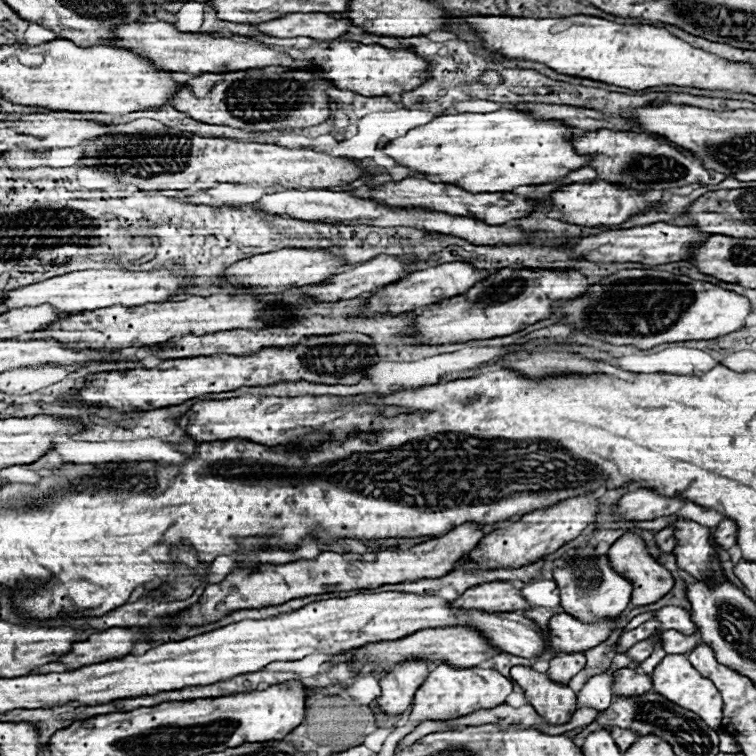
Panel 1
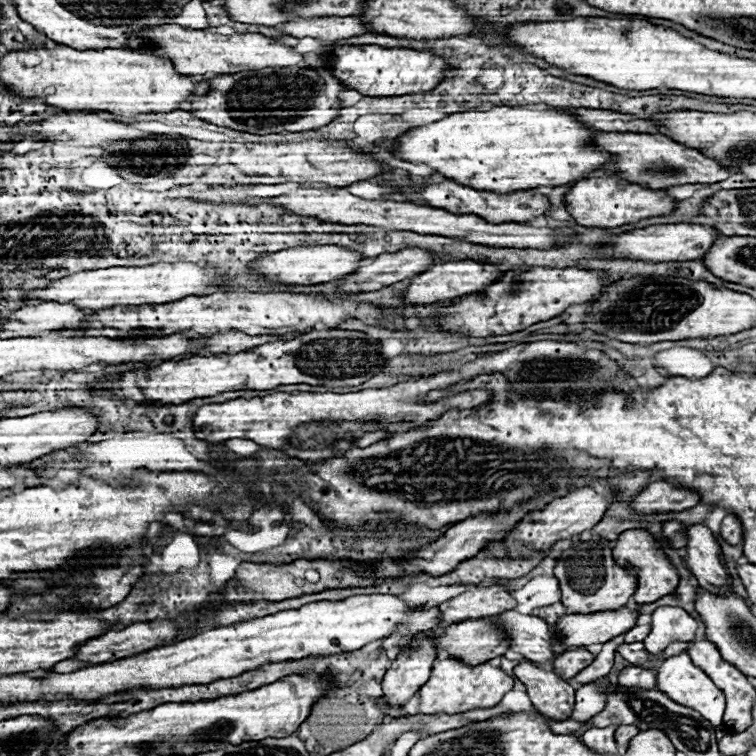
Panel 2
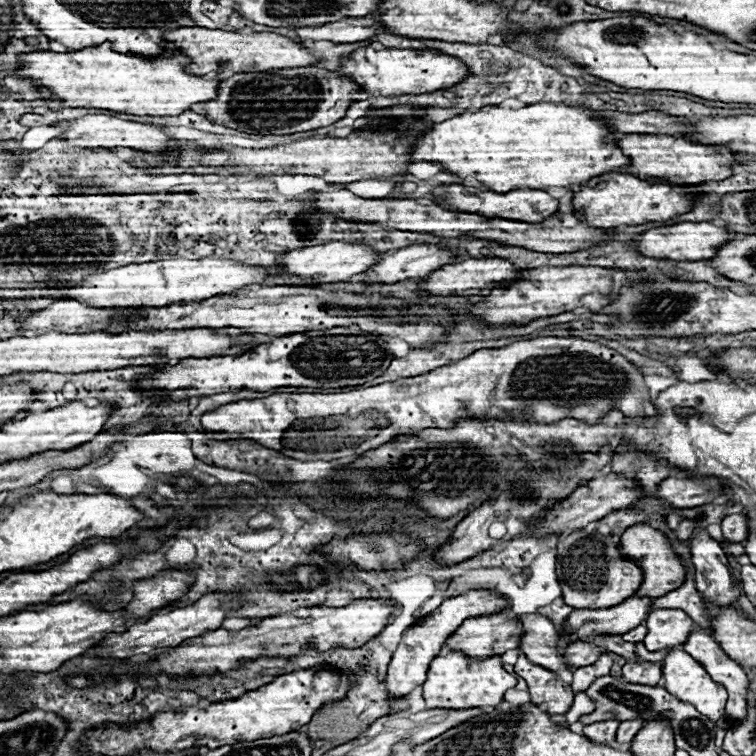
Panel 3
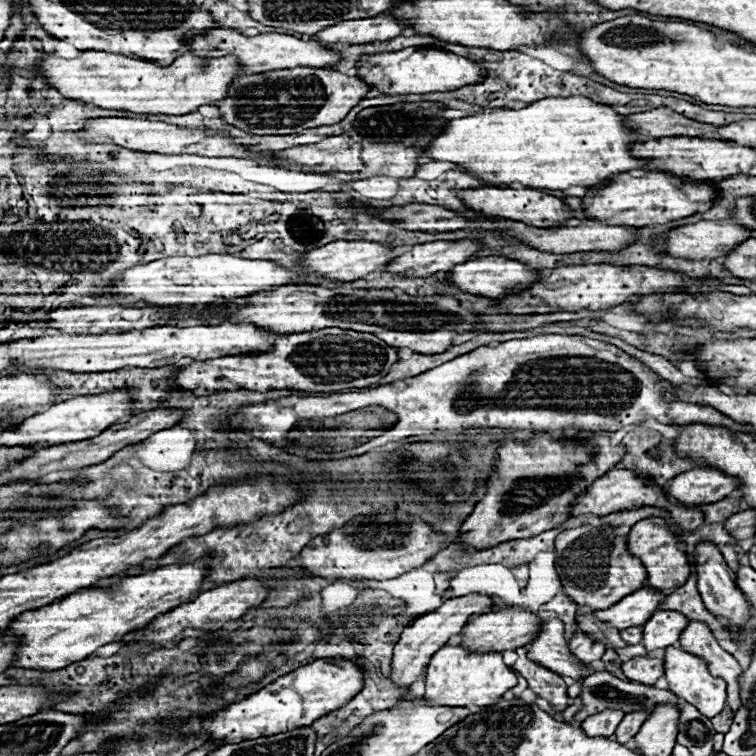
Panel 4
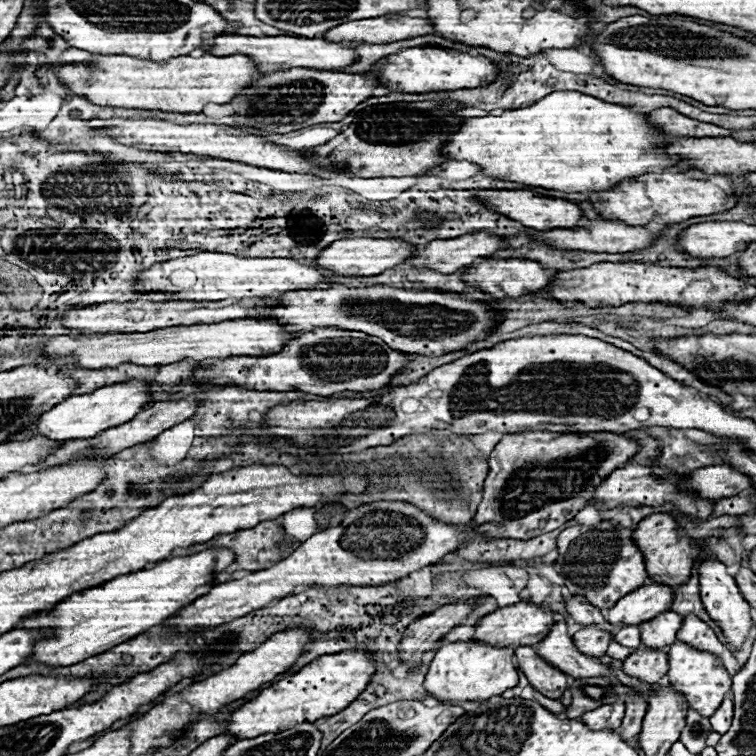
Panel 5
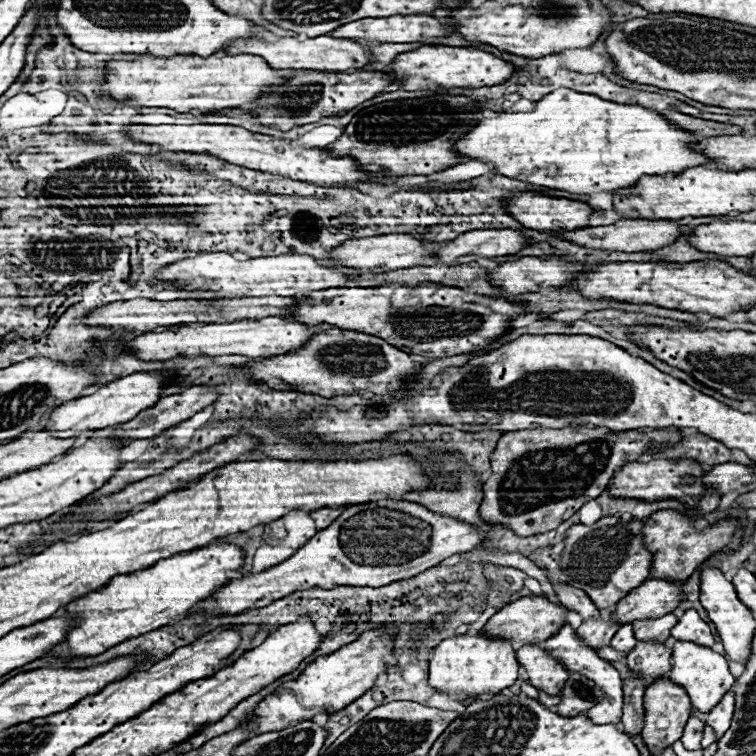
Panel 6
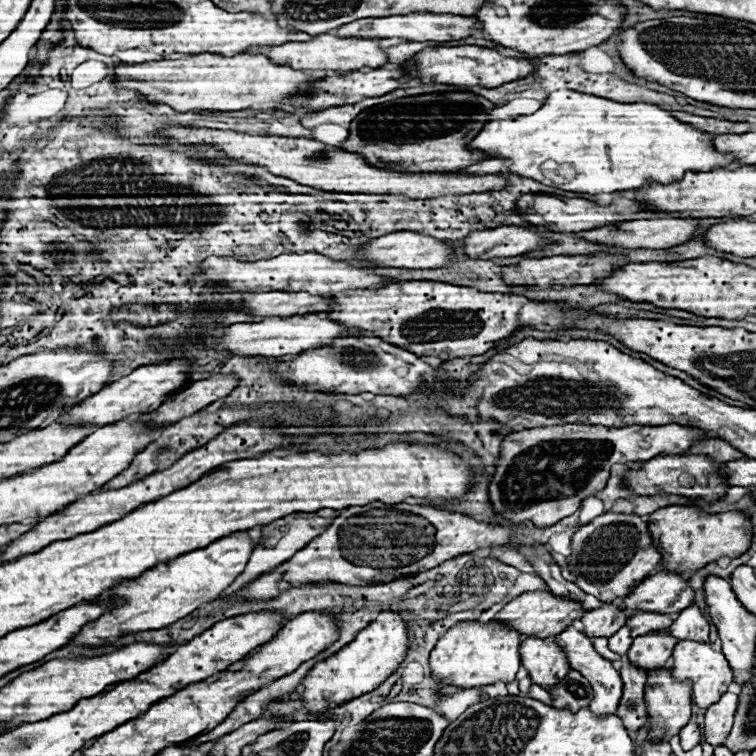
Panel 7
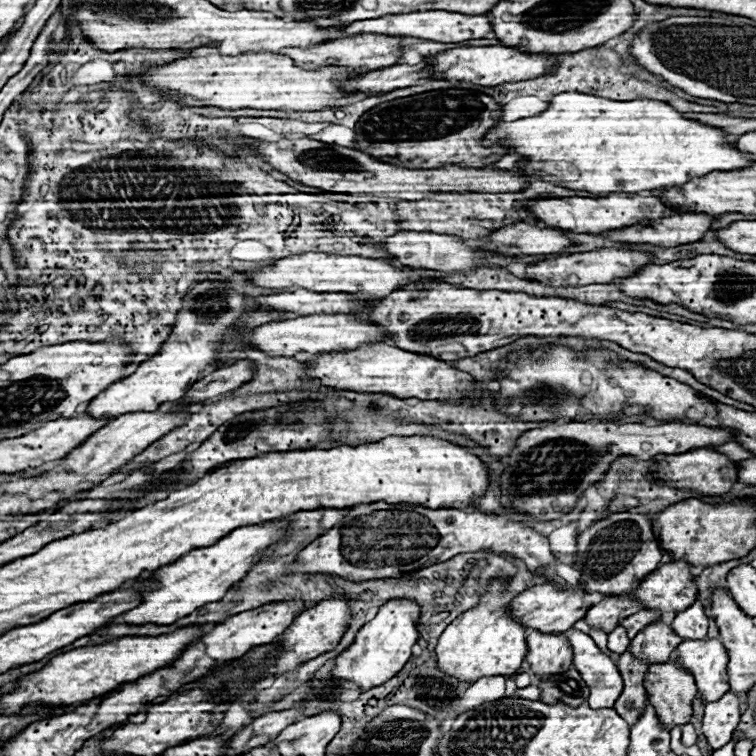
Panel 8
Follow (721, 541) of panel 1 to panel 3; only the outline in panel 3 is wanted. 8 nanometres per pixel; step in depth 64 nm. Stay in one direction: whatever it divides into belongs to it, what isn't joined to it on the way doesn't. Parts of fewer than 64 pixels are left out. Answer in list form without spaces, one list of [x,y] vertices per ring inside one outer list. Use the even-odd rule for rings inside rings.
[[[730,514],[722,520],[722,534],[728,542],[742,542],[748,538],[748,516],[746,514]]]

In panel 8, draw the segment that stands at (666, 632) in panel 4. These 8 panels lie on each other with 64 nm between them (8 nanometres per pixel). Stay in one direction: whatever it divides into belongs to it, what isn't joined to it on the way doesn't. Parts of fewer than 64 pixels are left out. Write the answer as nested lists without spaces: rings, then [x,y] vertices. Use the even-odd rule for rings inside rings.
[[[640,610],[640,612],[630,614],[628,618],[624,618],[624,620],[620,622],[620,626],[626,628],[628,638],[634,638],[634,636],[638,634],[638,630],[642,630],[644,626],[656,622],[658,618],[660,618],[660,614],[658,614],[656,610]]]

